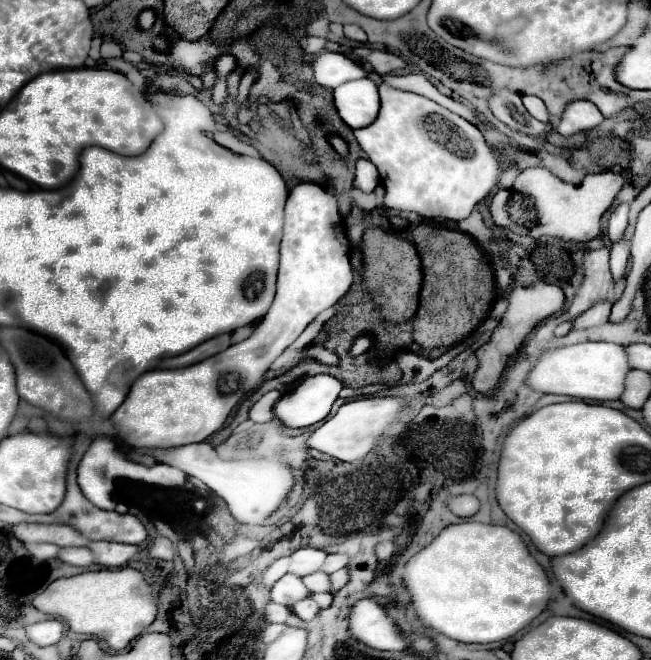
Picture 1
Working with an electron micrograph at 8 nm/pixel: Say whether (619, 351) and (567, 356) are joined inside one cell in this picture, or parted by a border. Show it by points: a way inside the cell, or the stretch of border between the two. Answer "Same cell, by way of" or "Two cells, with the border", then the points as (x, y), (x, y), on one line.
Same cell, by way of (594, 364)

